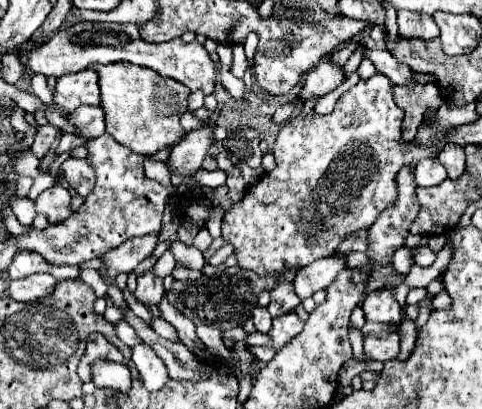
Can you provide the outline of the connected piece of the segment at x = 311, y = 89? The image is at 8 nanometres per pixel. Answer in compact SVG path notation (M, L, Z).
M323 60L307 74L307 80L303 82L297 98L299 102L305 102L309 98L321 98L335 90L343 80L343 68L333 66L329 60Z

